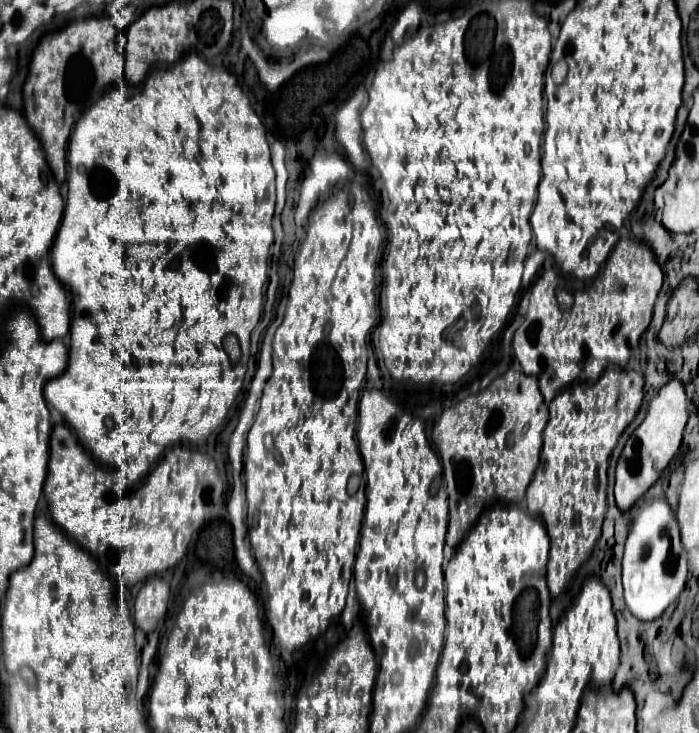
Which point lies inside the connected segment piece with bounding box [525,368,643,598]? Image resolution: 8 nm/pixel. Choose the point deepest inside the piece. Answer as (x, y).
(568, 492)

